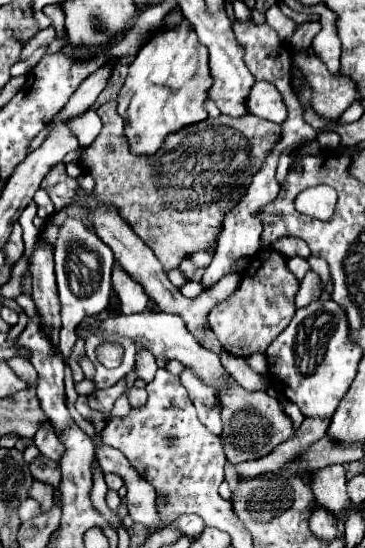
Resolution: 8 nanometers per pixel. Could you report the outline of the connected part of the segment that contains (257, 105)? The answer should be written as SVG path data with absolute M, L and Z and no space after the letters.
M255 81L253 89L249 91L245 107L251 115L269 119L275 123L283 123L287 117L287 109L283 105L281 93L273 89L273 85L269 85L267 81Z

